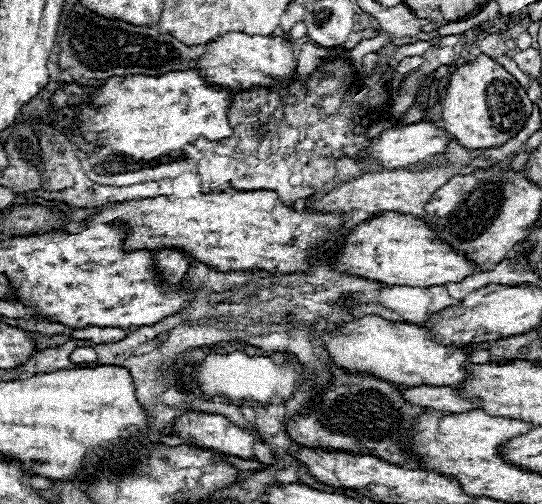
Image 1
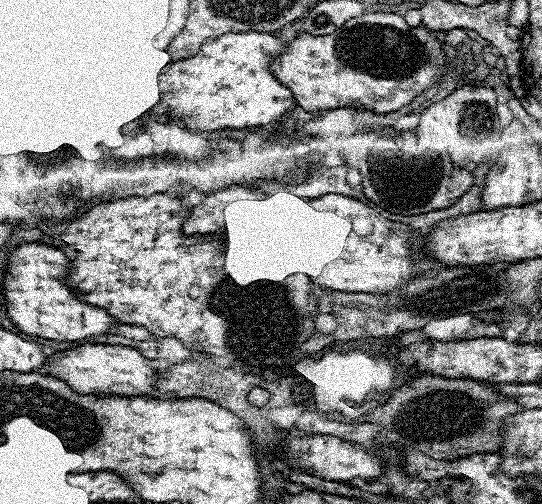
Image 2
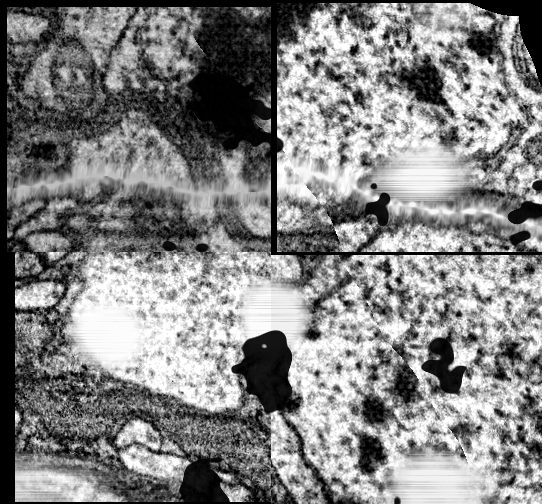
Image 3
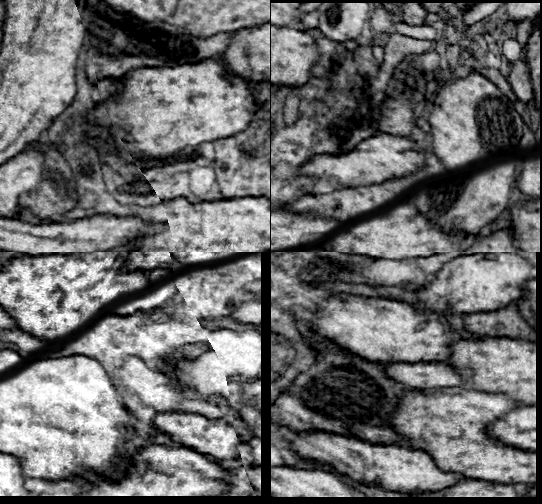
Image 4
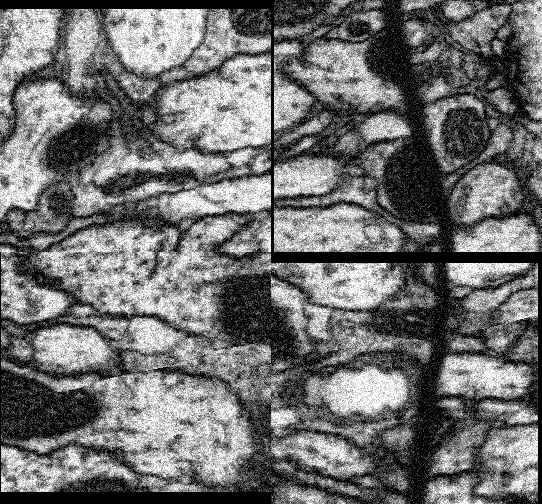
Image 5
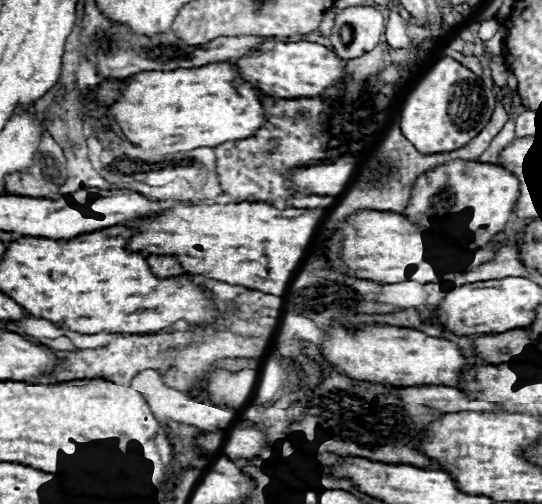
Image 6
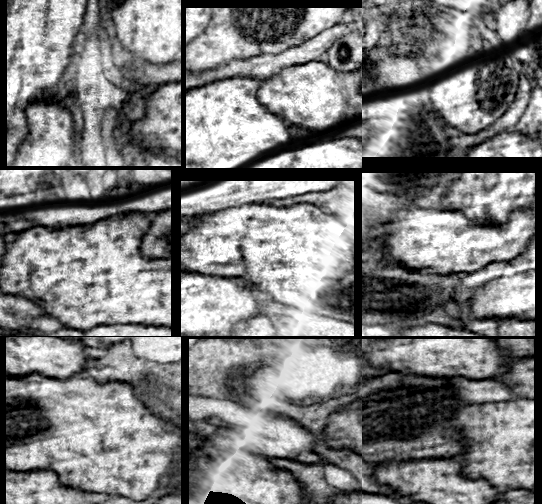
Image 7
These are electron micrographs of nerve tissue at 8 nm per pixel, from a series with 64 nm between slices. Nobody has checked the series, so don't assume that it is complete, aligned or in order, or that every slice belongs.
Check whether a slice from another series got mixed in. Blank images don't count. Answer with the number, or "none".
3

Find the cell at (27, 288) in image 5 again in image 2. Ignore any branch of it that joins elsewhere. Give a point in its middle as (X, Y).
(39, 303)

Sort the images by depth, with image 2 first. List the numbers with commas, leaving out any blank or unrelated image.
2, 5, 7, 6, 4, 1

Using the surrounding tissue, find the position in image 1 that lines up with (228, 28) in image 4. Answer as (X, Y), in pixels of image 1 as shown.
(216, 37)

